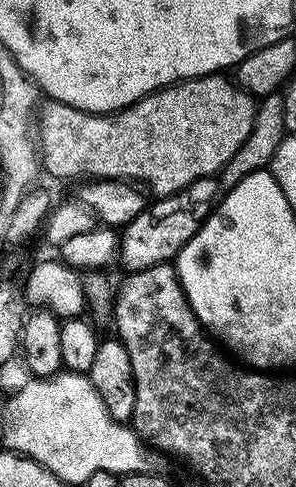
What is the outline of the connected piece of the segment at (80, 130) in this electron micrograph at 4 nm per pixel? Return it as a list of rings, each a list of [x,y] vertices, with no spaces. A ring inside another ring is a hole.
[[[215,73],[201,75],[198,79],[183,79],[181,83],[161,87],[132,105],[109,113],[81,111],[67,103],[43,102],[36,111],[36,143],[40,148],[41,166],[54,179],[89,177],[137,181],[154,197],[174,195],[194,181],[216,175],[232,153],[244,145],[258,112],[255,96],[243,91],[233,78],[226,77]]]

